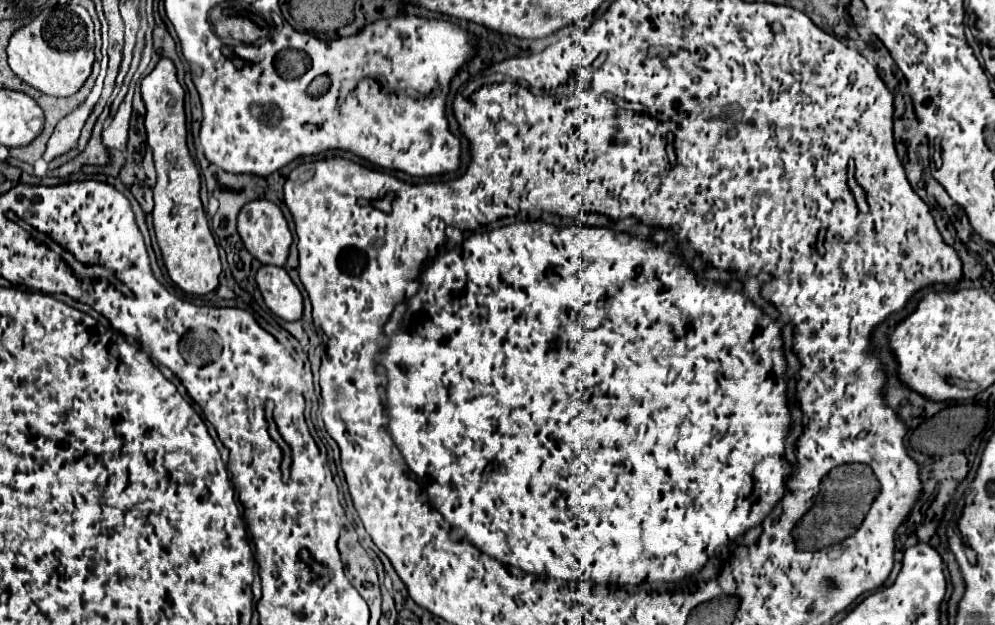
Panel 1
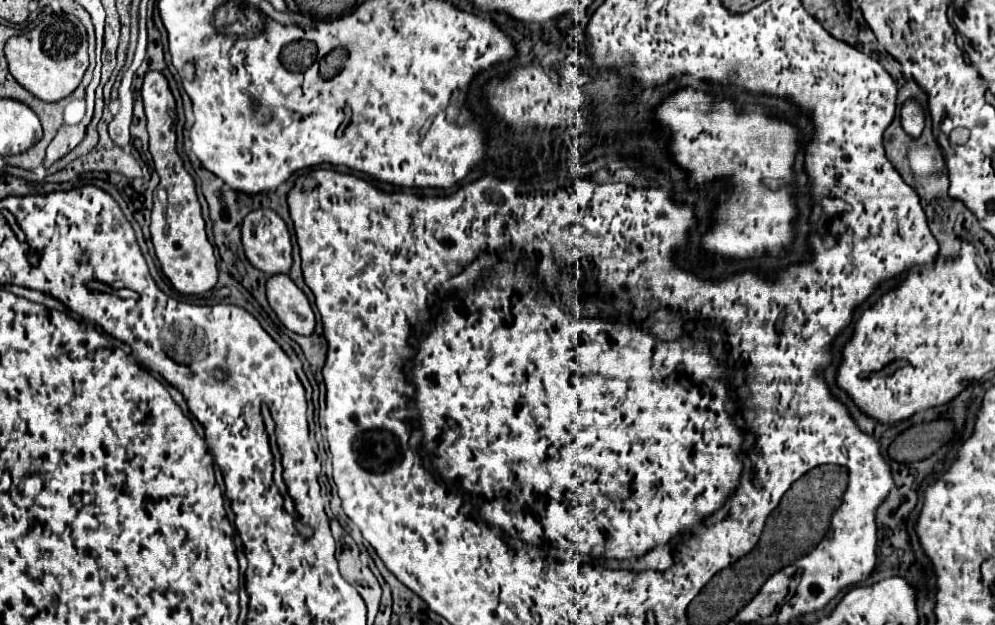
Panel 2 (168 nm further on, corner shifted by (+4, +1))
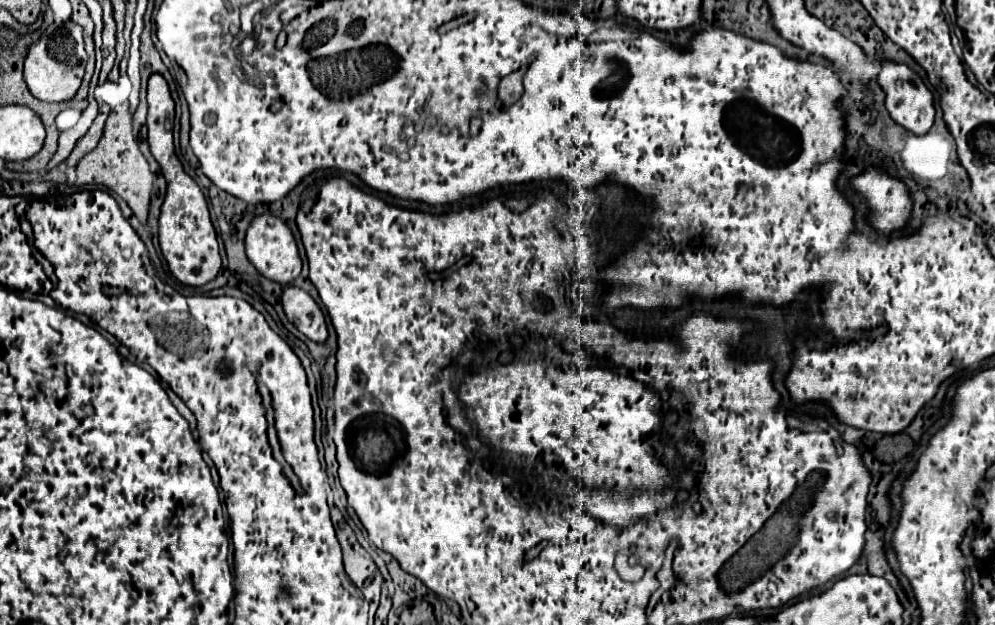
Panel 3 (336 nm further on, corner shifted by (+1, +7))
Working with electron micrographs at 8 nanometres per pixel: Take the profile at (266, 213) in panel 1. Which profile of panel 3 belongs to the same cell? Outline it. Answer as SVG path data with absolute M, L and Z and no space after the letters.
M273 214L255 216L247 228L245 246L247 246L247 258L265 278L279 282L279 284L291 284L299 276L301 258L297 252L297 244L295 244L293 232L289 230L289 226L281 218L277 218Z

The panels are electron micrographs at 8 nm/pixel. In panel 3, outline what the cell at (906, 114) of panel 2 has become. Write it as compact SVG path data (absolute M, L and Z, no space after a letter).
M881 62L881 74L877 82L883 86L887 94L885 106L891 118L903 128L911 130L913 134L927 134L929 128L933 126L935 108L933 108L933 94L929 92L925 82L911 68L907 68L905 64L895 64L895 62Z

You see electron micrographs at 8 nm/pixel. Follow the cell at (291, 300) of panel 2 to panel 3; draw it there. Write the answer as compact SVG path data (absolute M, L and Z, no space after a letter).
M285 286L281 294L281 304L289 322L293 322L295 328L303 332L309 340L315 340L315 342L327 340L325 316L317 306L317 302L305 290L297 286Z

